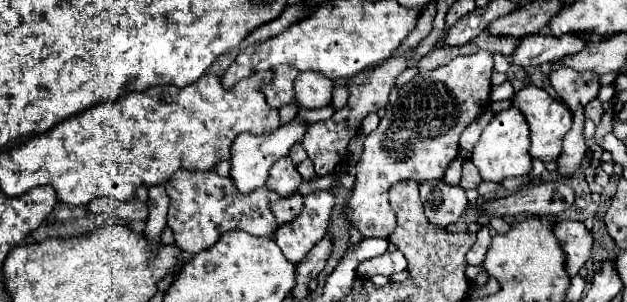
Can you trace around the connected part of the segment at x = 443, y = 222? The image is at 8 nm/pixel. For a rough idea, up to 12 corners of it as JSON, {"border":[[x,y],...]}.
{"border":[[420,183],[426,219],[446,229],[468,207],[464,189]]}

